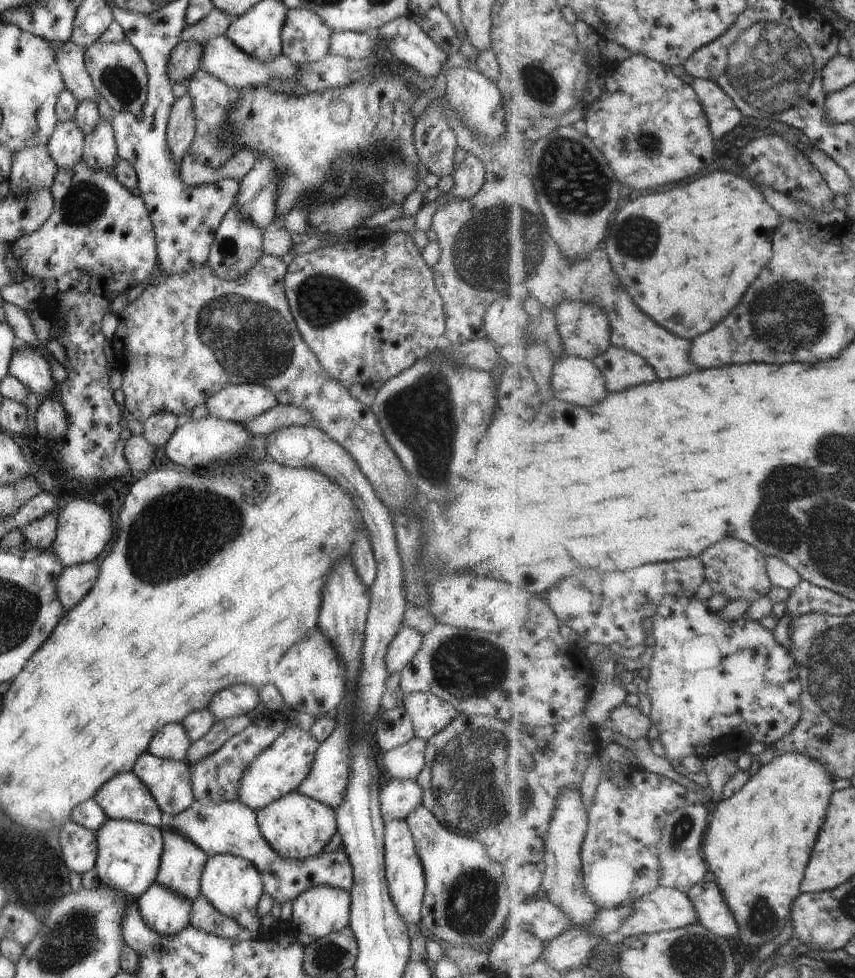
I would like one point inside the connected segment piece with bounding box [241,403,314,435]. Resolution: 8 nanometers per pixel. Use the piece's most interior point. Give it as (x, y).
(280, 416)

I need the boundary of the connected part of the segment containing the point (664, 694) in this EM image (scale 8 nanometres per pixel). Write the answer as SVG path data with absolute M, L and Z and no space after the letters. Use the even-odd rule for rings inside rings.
M669 593L662 596L660 603L657 603L657 608L657 612L652 616L650 644L654 654L648 666L650 674L647 680L647 697L652 705L651 719L659 732L660 742L663 744L668 758L672 758L680 763L681 758L689 756L689 754L703 758L712 755L722 755L723 753L729 753L731 750L739 749L744 751L755 740L763 742L767 746L774 745L782 738L785 738L796 727L804 712L801 702L804 689L802 688L800 678L800 668L797 666L797 661L792 655L792 651L787 650L783 644L779 644L771 630L767 630L761 622L747 620L745 617L741 618L741 620L725 620L721 616L721 612L711 611L706 601L700 600L693 595Z

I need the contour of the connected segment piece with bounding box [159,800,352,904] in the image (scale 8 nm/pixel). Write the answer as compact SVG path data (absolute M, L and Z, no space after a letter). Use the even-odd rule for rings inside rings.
M238 800L213 804L207 801L193 801L176 815L162 813L161 830L164 828L185 835L210 857L227 853L248 860L259 871L263 892L279 904L296 899L302 892L317 885L337 887L349 892L352 885L352 866L341 846L333 852L319 851L303 860L280 857L261 836L256 814Z

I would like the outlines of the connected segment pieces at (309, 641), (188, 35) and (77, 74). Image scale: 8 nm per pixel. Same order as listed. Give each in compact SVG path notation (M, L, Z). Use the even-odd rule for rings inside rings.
M317 628L294 642L278 660L273 684L287 709L313 716L330 715L340 704L346 685L346 668L326 636Z
M213 7L207 16L198 20L194 25L185 25L179 33L178 40L179 42L189 41L201 45L207 39L223 35L232 20L233 17Z
M52 41L52 51L61 73L66 89L79 101L91 99L97 102L98 92L92 85L90 76L83 64L83 47L78 47L71 41Z

